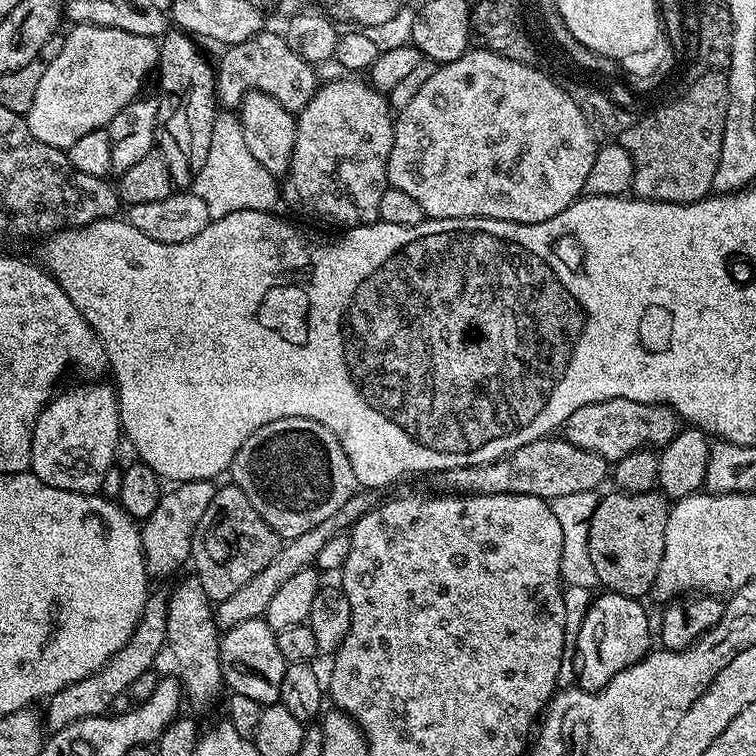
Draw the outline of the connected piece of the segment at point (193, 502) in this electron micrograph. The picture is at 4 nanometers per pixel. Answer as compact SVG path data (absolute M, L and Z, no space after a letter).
M190 480L177 483L161 495L154 514L143 521L140 537L144 547L144 561L153 577L168 576L183 560L192 555L192 540L196 537L196 528L202 522L202 514L210 506L217 485L210 480Z

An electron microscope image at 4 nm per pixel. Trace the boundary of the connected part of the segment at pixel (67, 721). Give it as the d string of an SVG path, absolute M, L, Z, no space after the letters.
M153 595L148 604L144 607L144 616L140 619L135 634L130 642L122 649L113 660L108 661L103 668L99 668L92 676L82 678L62 690L58 690L48 697L46 707L43 709L42 719L45 729L49 733L62 730L82 718L94 718L105 715L113 707L115 698L122 690L133 685L142 674L151 669L156 663L156 655L165 651L168 635L166 624L168 622L168 601L162 595Z

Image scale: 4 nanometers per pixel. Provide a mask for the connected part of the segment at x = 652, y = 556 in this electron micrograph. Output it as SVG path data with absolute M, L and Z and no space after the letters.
M612 490L609 496L601 495L597 499L594 518L590 518L590 562L594 565L594 574L598 574L600 584L607 591L644 598L647 592L649 595L655 589L658 566L662 566L662 550L666 550L669 507L669 501L656 490L642 494Z

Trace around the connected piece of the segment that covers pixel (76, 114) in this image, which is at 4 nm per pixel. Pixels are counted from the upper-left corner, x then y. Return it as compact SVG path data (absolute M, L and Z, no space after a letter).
M77 24L71 29L69 36L63 37L64 45L58 58L47 61L44 65L42 82L38 82L38 90L34 93L34 102L26 113L30 126L30 134L38 138L38 142L46 142L46 146L54 146L67 150L78 142L90 130L107 129L114 114L122 110L130 101L141 95L140 87L148 75L157 71L160 63L160 45L151 36L130 34L126 30L102 26L101 24Z

